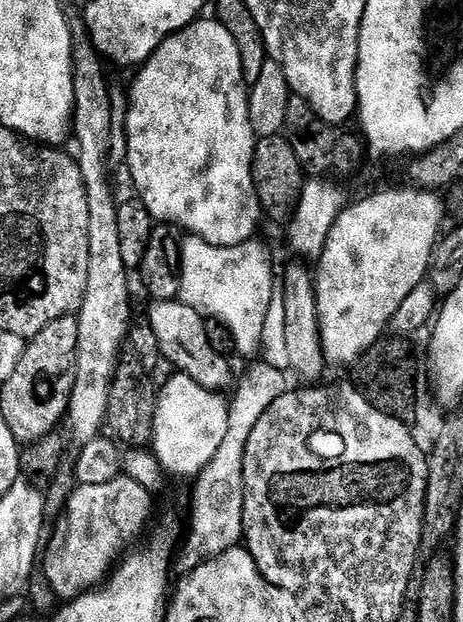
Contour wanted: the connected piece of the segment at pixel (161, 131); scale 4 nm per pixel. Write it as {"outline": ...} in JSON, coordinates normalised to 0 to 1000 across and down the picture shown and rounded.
{"outline":[[[438,29],[415,39],[400,50],[374,56],[352,69],[350,77],[322,95],[296,116],[289,135],[276,145],[276,170],[272,175],[272,252],[268,267],[281,273],[281,288],[289,293],[296,318],[315,333],[320,342],[343,360],[395,365],[410,371],[413,379],[456,391],[462,397],[521,397],[538,392],[540,384],[557,371],[557,357],[570,352],[570,328],[557,320],[557,302],[549,299],[549,244],[553,241],[553,219],[549,203],[540,193],[540,154],[536,135],[523,106],[518,105],[518,79],[510,79],[510,66],[501,53],[475,35],[460,29]]]}

